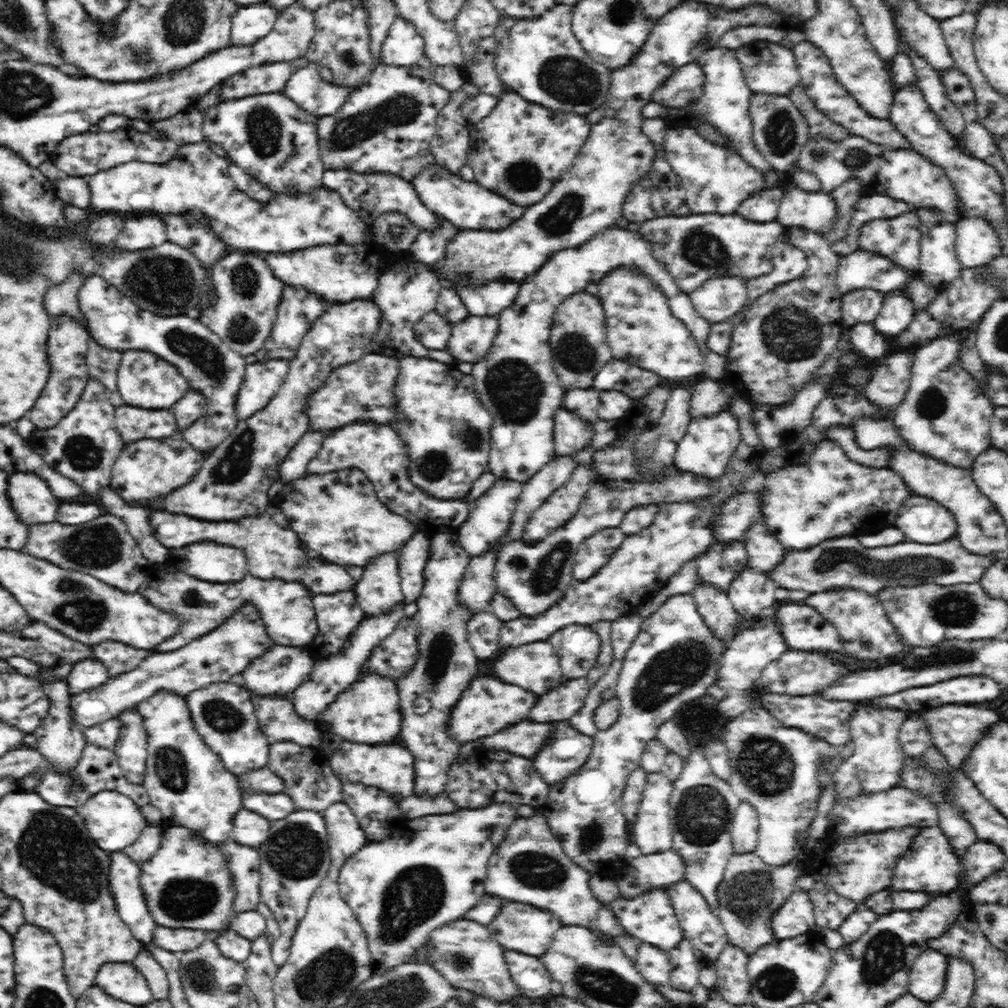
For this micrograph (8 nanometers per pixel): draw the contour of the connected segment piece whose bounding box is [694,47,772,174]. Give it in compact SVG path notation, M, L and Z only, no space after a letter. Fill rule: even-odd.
M713 47L702 52L697 59L705 73L702 95L694 102L694 114L703 119L703 122L715 127L723 135L727 147L736 151L750 167L758 169L762 174L772 171L764 155L758 151L752 141L752 119L750 116L750 98L753 93L749 90L742 73L742 66L735 55L736 50L723 47Z

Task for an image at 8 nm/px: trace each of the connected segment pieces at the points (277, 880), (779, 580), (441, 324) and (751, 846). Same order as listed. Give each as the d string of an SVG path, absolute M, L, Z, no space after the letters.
M296 809L282 820L271 821L268 838L257 851L261 858L261 901L270 907L280 929L280 937L271 946L271 957L276 966L281 967L289 957L292 937L306 914L310 899L317 893L331 865L325 817L311 809Z
M843 536L843 537L838 537L838 538L833 538L833 539L829 539L829 540L824 540L823 542L820 542L820 544L818 544L818 546L814 546L814 548L810 548L804 551L788 551L784 557L782 557L782 562L778 562L778 564L776 564L776 566L774 566L774 568L772 568L773 570L768 572L768 573L764 573L764 575L767 576L767 578L769 578L770 580L772 580L778 587L783 588L783 589L787 589L788 591L792 591L792 590L803 590L806 592L810 592L811 594L817 593L817 592L826 592L826 591L833 591L833 590L850 590L850 589L856 589L858 591L864 591L867 592L868 594L871 595L875 595L882 591L884 588L887 587L910 587L910 586L915 586L915 585L920 585L920 584L938 584L938 585L945 585L945 586L958 586L958 584L971 584L972 582L977 582L980 583L980 580L982 579L982 576L984 574L984 572L986 572L986 570L988 570L987 568L990 568L990 566L992 566L996 561L999 561L1000 559L1005 559L1005 558L1000 558L997 555L990 555L990 556L986 556L986 555L974 555L974 553L966 551L966 548L962 547L962 544L960 543L960 541L958 541L957 537L953 537L950 538L950 540L946 540L945 542L939 543L939 544L919 544L916 542L909 542L909 541L905 541L899 544L894 544L893 546L890 547L879 547L879 548L864 548L864 546L861 546L859 544L859 541L857 540L856 537L852 537L852 536Z
M435 311L428 312L414 325L414 336L431 351L441 351L449 342L452 324Z
M740 801L729 828L735 853L746 854L754 852L758 840L758 825L758 812L755 811L751 804Z

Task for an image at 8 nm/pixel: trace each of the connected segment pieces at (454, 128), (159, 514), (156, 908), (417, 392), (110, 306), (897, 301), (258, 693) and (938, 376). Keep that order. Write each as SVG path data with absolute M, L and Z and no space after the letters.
M461 82L451 86L451 100L442 108L436 118L435 136L429 148L434 165L459 176L461 169L468 165L468 123L461 114L461 105L472 96L477 96L476 87L470 82Z
M275 504L258 518L246 518L242 522L206 522L206 520L194 520L187 515L152 510L149 513L149 523L153 528L153 536L169 550L189 546L192 542L214 540L218 544L230 544L242 548L250 564L250 574L258 578L296 580L313 595L330 595L334 592L353 591L355 588L352 578L339 564L326 561L318 563L308 557L307 552L301 548L298 536L291 530L288 520Z
M183 826L164 828L161 847L140 864L146 907L160 926L220 932L234 918L232 875L218 847L196 843L190 832Z
M429 357L403 358L398 368L398 382L394 383L393 393L398 396L396 409L400 412L400 417L392 426L409 449L410 482L434 499L464 499L473 487L474 480L488 473L491 448L492 415L476 398L472 375L463 374L455 364L443 363Z
M101 276L86 278L77 299L88 324L89 336L98 345L120 353L132 350L152 352L178 367L191 390L205 396L204 414L188 428L179 428L177 438L189 441L198 452L207 454L231 435L237 425L237 394L247 365L241 354L228 348L225 341L206 328L200 319L186 314L164 317L146 312Z
M903 287L888 293L878 317L872 324L882 335L897 336L908 328L917 312L915 304L905 294Z
M273 644L273 647L265 655L255 659L241 672L244 687L249 688L250 694L254 694L257 698L288 695L294 692L303 682L309 680L314 663L314 658L306 649Z
M963 329L916 350L910 368L909 390L892 412L892 424L913 451L958 468L971 469L977 456L990 448L990 425L995 406L976 379L958 361L960 342L973 329Z

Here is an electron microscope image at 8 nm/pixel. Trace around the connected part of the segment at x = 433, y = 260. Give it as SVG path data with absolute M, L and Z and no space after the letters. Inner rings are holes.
M443 217L440 226L434 231L419 230L415 241L409 246L416 260L428 265L438 265L446 256L447 242L460 231L449 220Z

